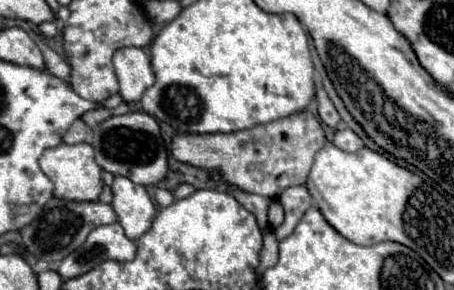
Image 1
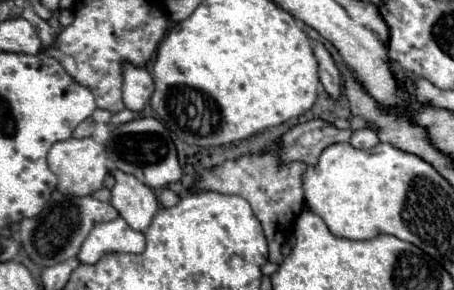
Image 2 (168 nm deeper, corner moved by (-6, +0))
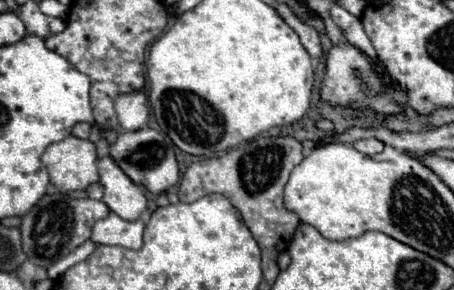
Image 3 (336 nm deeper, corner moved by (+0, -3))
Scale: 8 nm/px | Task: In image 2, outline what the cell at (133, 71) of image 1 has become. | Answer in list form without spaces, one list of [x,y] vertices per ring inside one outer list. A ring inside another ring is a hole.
[[[126,65],[124,69],[124,87],[122,87],[122,99],[126,109],[134,113],[142,113],[148,105],[150,97],[154,93],[154,81],[152,75],[144,67]]]

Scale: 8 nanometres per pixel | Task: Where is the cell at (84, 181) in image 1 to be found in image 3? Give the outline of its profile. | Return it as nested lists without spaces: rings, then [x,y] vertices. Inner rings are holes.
[[[68,136],[62,142],[50,144],[42,154],[42,162],[48,168],[50,182],[62,194],[68,194],[74,190],[86,190],[90,184],[100,182],[100,174],[98,174],[98,166],[96,166],[96,162],[98,162],[96,146],[90,140],[80,140],[80,138]]]

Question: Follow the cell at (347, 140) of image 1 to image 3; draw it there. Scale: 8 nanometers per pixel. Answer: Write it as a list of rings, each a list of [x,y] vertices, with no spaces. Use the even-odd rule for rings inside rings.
[[[370,138],[370,140],[356,140],[352,146],[354,146],[358,152],[366,154],[366,156],[374,156],[374,154],[382,152],[382,148],[384,148],[384,144],[382,144],[380,140],[374,140],[374,138]]]

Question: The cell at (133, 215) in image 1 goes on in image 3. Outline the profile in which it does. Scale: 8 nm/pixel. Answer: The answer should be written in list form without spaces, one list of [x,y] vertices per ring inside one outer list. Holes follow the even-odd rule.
[[[110,156],[100,158],[98,172],[100,184],[104,186],[104,204],[124,220],[138,220],[146,210],[144,190],[132,184]]]

